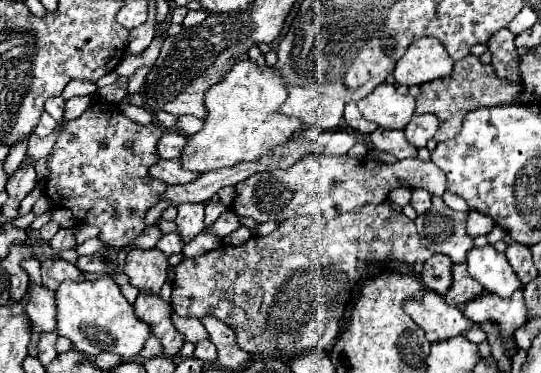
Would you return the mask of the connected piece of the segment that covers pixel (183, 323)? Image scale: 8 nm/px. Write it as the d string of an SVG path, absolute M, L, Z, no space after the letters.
M172 310L172 324L174 324L176 330L184 336L186 342L196 344L196 342L208 338L208 332L206 332L206 328L202 326L202 322L200 322L198 318L182 318L182 316L178 316L178 314Z

